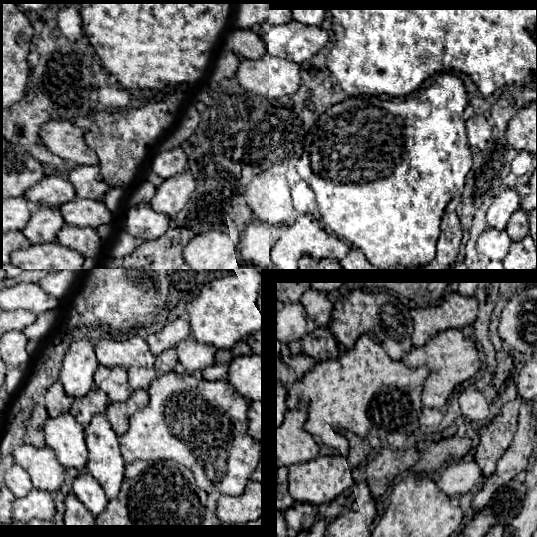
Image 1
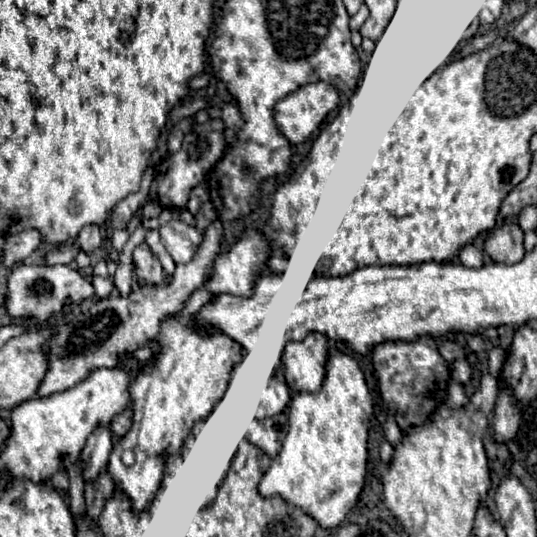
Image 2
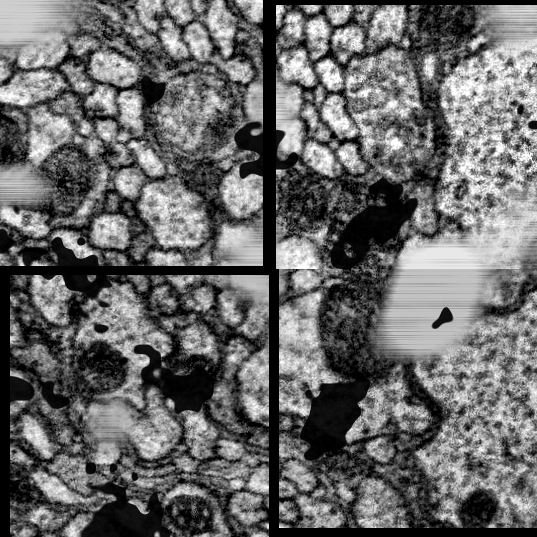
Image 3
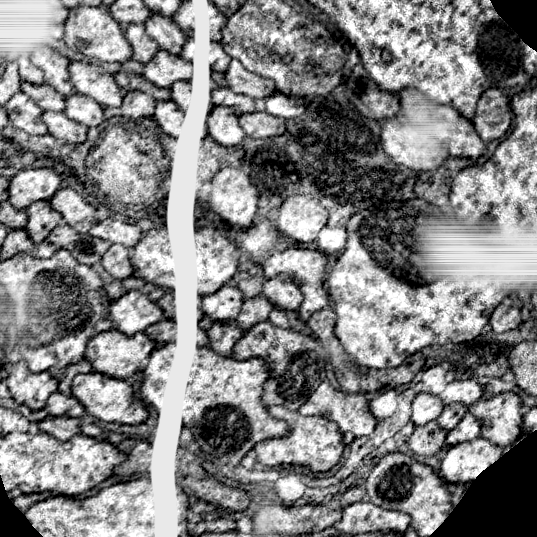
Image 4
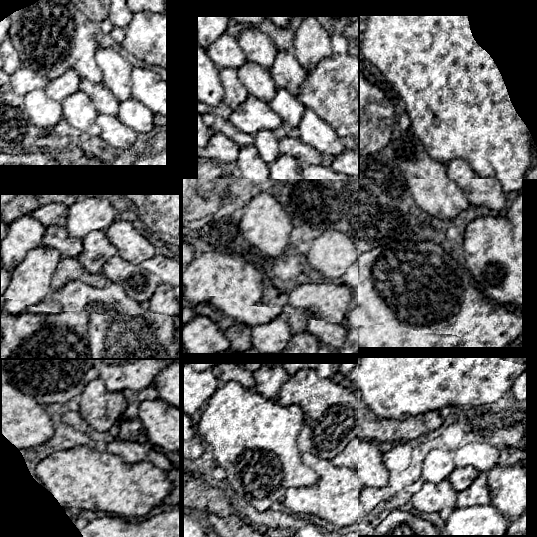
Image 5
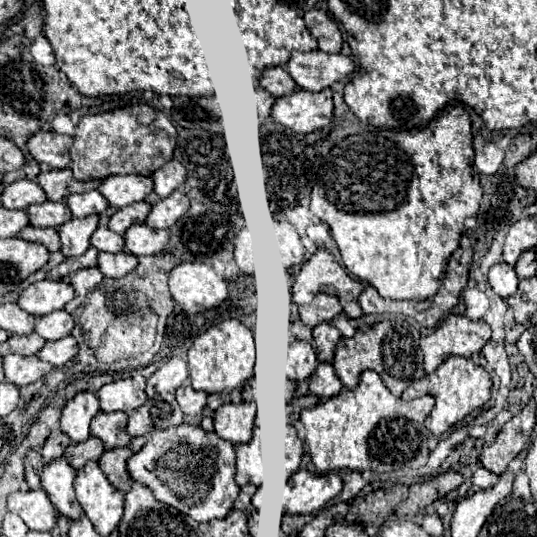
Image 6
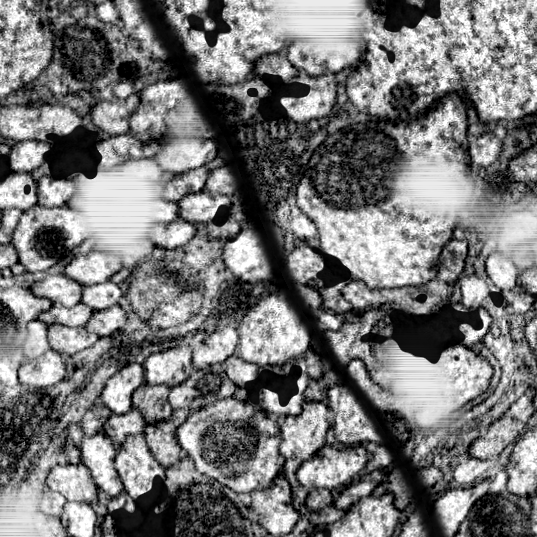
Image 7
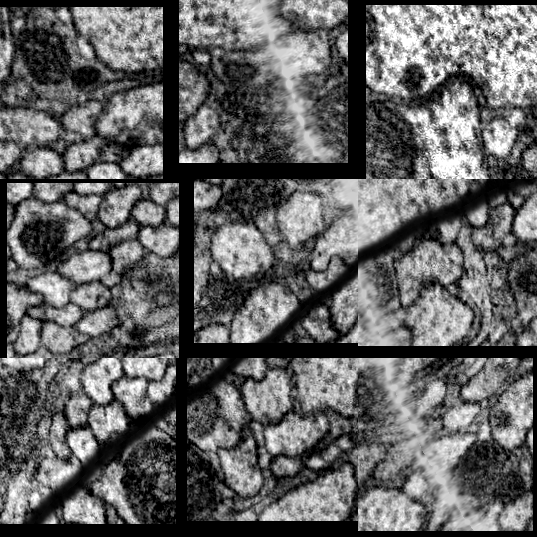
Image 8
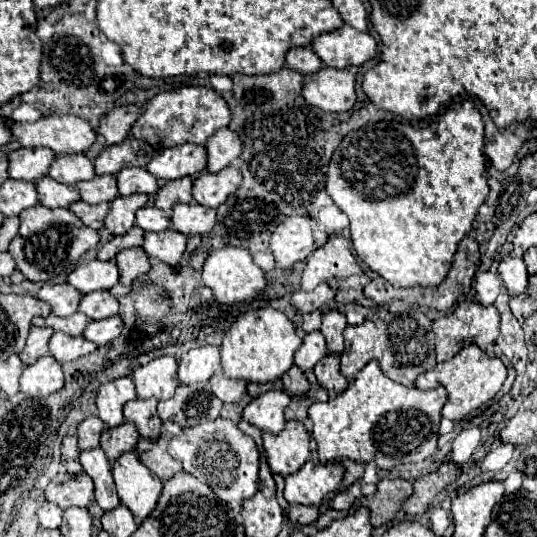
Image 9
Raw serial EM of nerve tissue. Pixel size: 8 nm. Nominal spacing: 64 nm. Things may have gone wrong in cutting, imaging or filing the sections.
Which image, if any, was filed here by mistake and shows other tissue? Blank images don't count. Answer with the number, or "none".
2

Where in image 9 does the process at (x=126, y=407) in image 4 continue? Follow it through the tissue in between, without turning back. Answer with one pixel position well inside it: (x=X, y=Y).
(x=311, y=486)

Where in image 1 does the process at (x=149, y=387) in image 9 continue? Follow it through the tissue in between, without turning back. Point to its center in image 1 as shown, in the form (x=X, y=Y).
(x=134, y=353)

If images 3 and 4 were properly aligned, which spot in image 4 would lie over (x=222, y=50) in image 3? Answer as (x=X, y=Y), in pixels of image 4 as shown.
(x=108, y=98)

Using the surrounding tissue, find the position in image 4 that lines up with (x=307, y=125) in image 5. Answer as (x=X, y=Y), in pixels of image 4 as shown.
(x=239, y=77)

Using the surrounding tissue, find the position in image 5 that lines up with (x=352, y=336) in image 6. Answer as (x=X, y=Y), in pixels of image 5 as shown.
(x=319, y=380)

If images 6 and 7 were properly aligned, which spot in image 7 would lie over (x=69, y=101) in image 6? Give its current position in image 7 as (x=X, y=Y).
(x=130, y=65)

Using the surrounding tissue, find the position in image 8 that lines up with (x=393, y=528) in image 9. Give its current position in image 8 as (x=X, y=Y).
(x=366, y=497)

